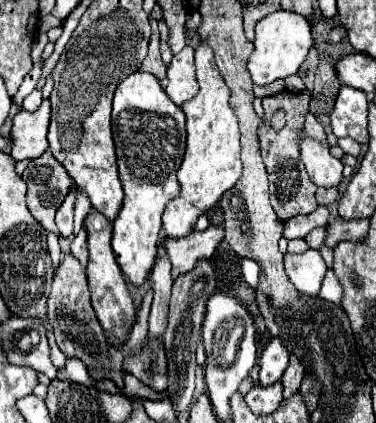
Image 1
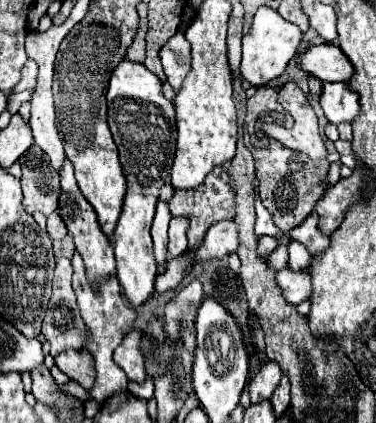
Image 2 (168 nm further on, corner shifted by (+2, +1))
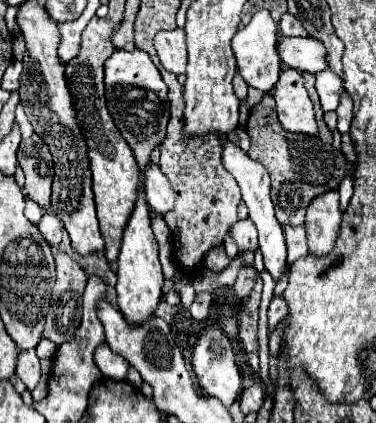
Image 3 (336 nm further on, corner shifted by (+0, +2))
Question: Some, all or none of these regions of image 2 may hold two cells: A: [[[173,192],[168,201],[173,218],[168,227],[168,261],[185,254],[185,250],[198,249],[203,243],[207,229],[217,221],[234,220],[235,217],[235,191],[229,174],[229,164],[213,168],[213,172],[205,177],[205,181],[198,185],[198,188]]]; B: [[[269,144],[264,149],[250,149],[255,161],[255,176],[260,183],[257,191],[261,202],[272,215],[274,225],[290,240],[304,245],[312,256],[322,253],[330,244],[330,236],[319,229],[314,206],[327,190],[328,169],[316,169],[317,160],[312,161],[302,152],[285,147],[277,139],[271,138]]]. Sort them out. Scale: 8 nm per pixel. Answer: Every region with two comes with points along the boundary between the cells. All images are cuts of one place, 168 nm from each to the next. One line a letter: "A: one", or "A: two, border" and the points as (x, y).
A: two, border (173, 218), (182, 217), (186, 221), (185, 235), (189, 249)
B: two, border (313, 212), (292, 228), (288, 234)

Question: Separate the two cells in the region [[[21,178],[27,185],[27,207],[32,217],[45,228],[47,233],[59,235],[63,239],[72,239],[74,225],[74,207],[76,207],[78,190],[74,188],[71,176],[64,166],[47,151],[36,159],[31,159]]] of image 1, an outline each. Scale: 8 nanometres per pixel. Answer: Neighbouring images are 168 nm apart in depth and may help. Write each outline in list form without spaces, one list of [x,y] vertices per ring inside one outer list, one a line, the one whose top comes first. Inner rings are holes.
[[[49,151],[31,159],[23,173],[21,178],[27,185],[25,200],[32,217],[47,233],[59,235],[55,214],[69,189],[74,188],[71,176]]]
[[[76,188],[69,189],[64,202],[55,214],[55,224],[59,231],[59,237],[65,240],[73,237],[74,207],[76,207],[77,193]]]

